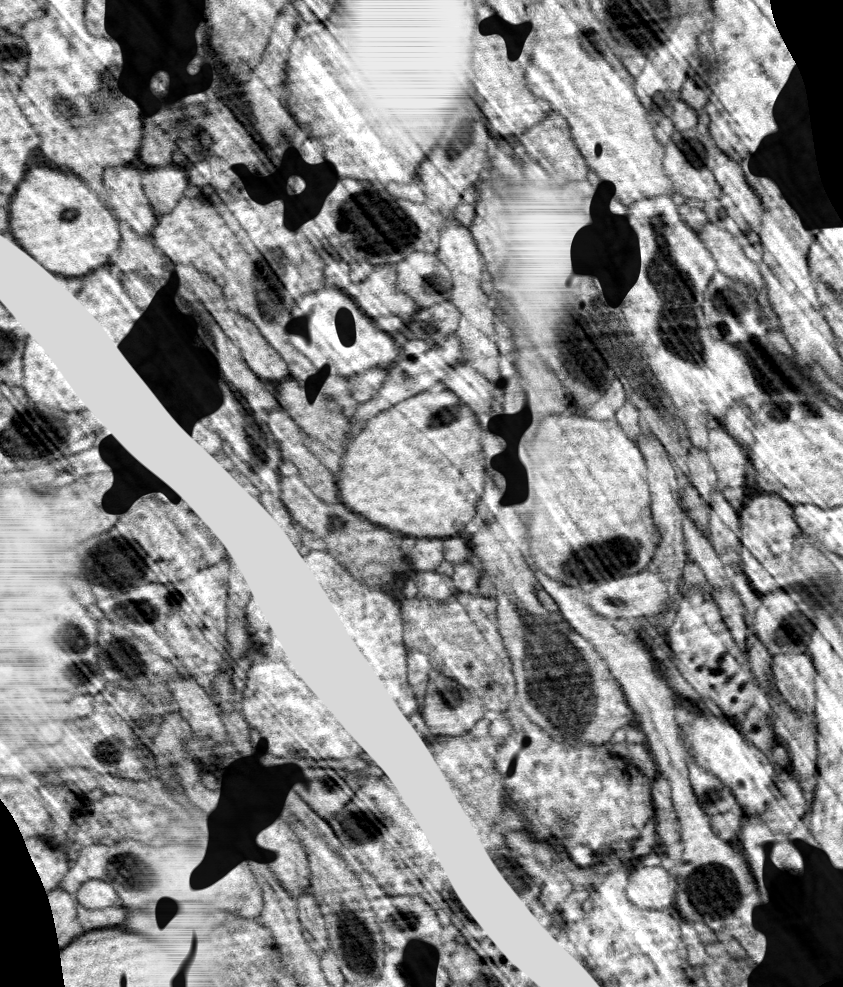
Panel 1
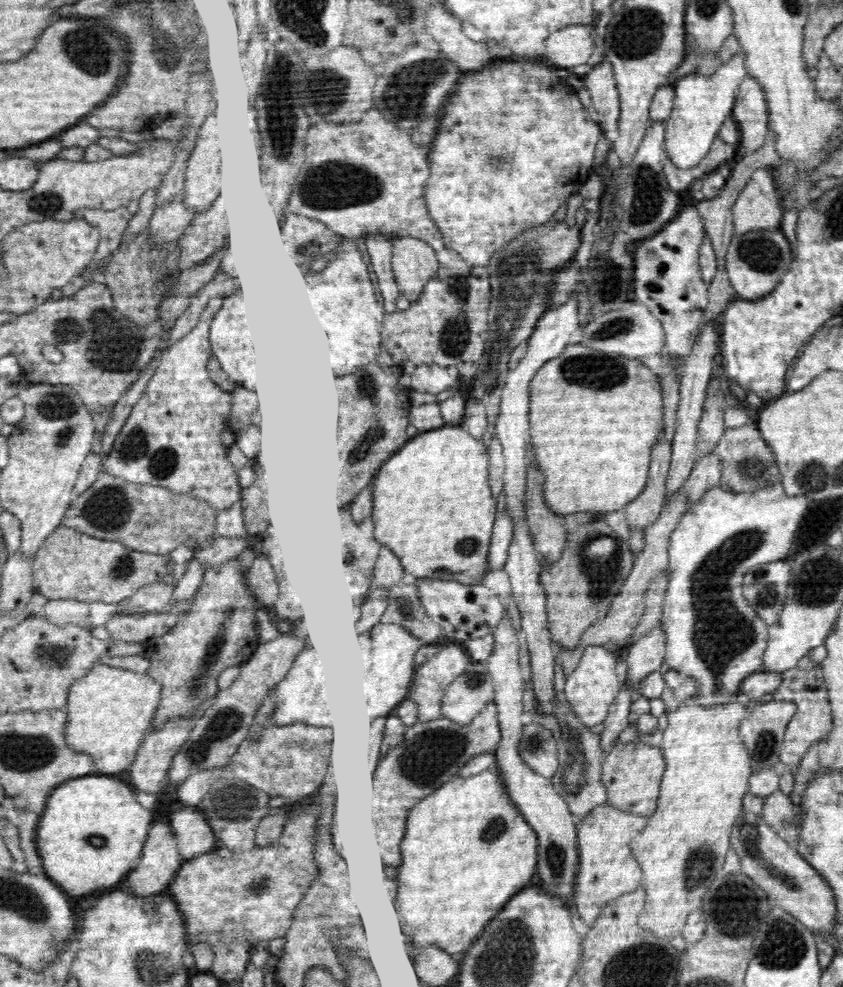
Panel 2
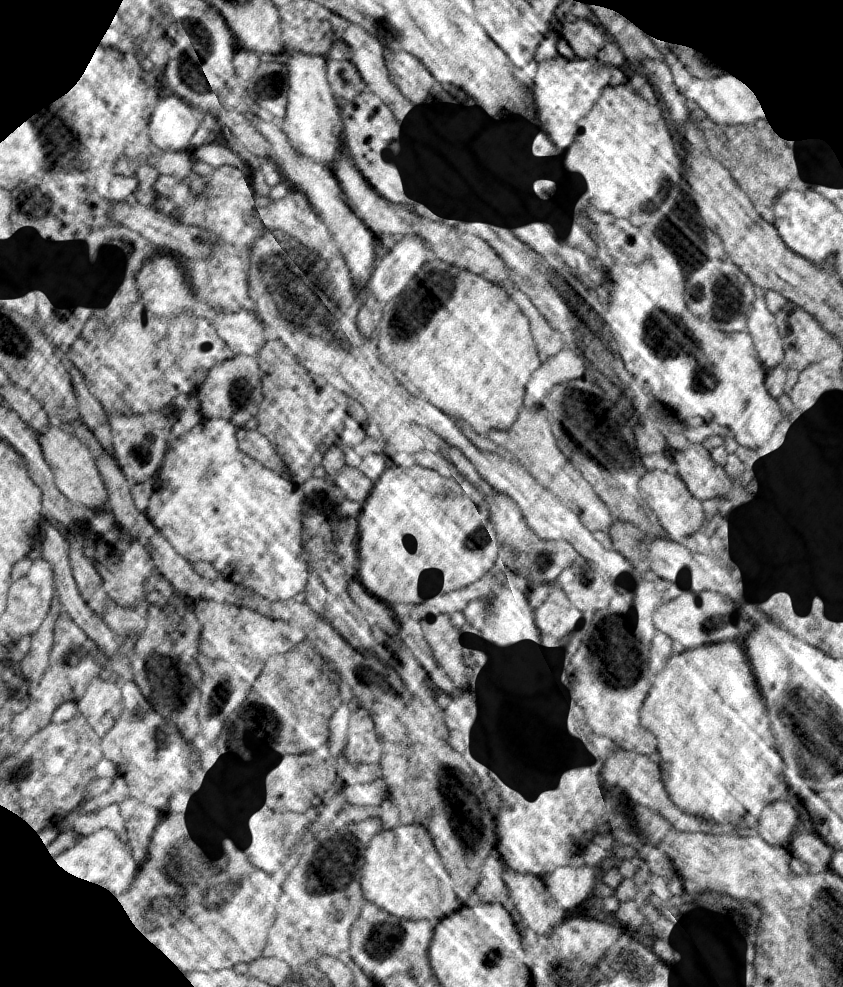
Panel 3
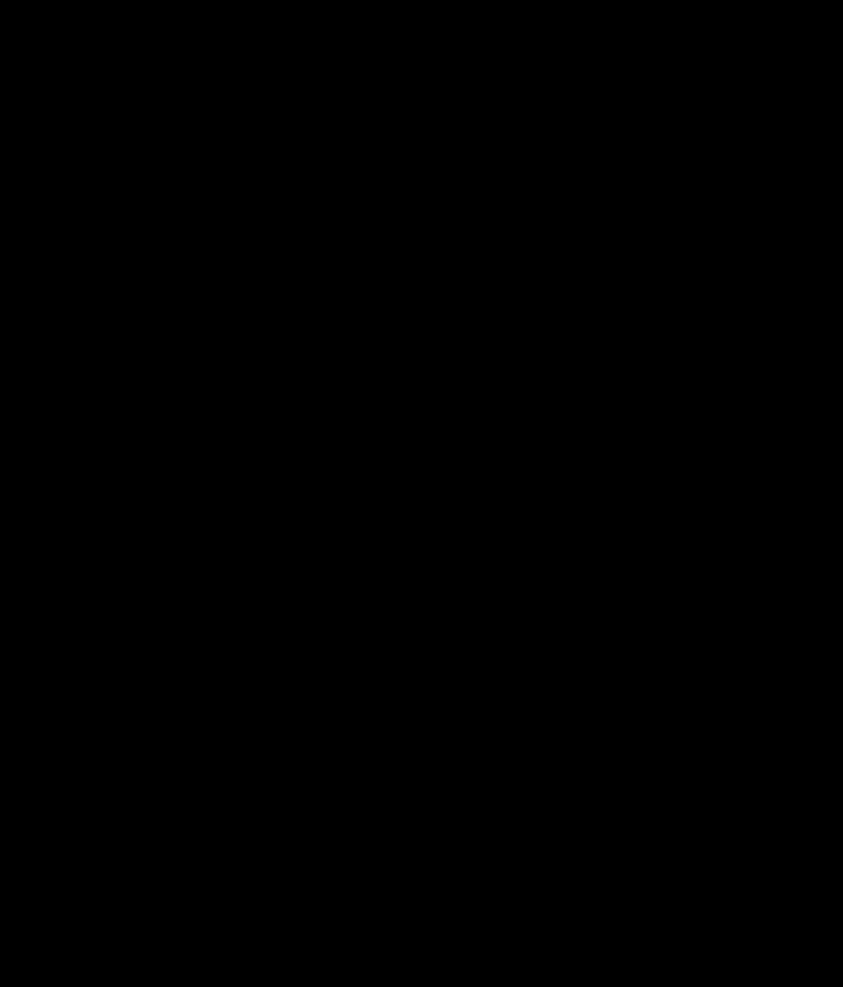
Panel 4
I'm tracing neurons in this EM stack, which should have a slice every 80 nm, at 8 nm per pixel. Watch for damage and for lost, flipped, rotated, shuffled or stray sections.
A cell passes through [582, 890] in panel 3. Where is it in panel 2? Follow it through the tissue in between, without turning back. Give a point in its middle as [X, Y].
[194, 834]

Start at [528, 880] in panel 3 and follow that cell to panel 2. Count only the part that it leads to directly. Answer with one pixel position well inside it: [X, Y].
[160, 862]

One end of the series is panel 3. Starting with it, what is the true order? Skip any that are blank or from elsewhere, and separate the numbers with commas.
3, 1, 2

